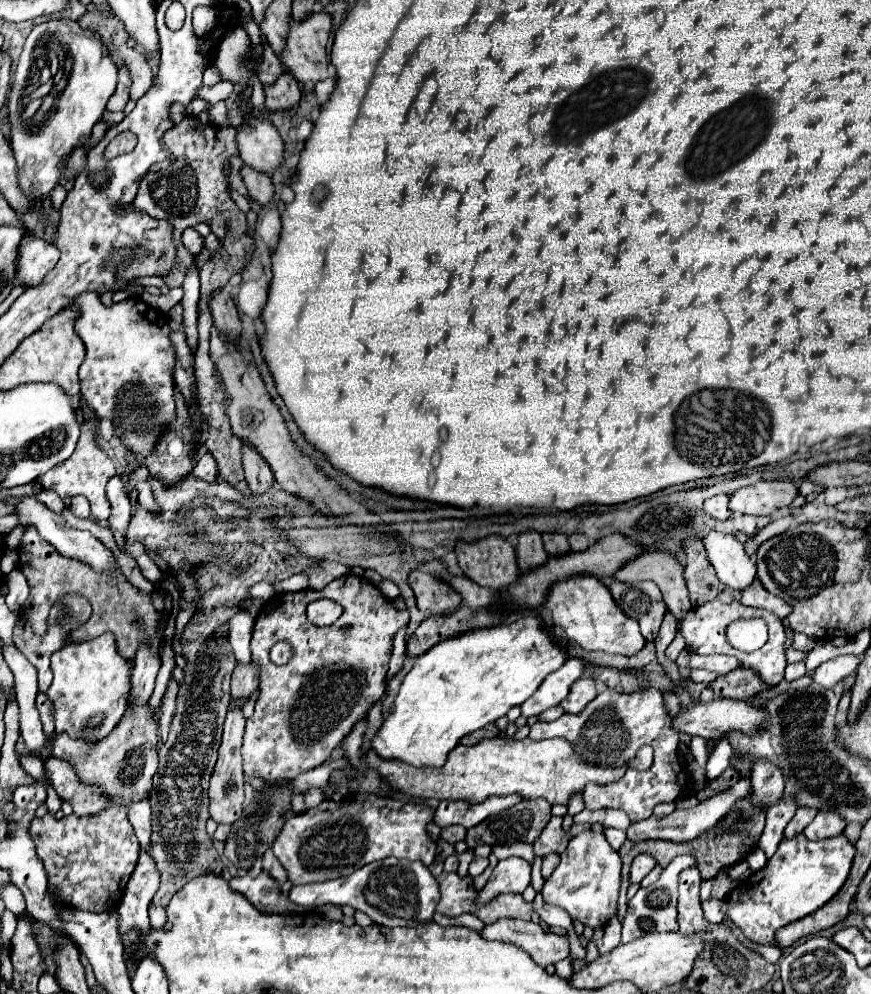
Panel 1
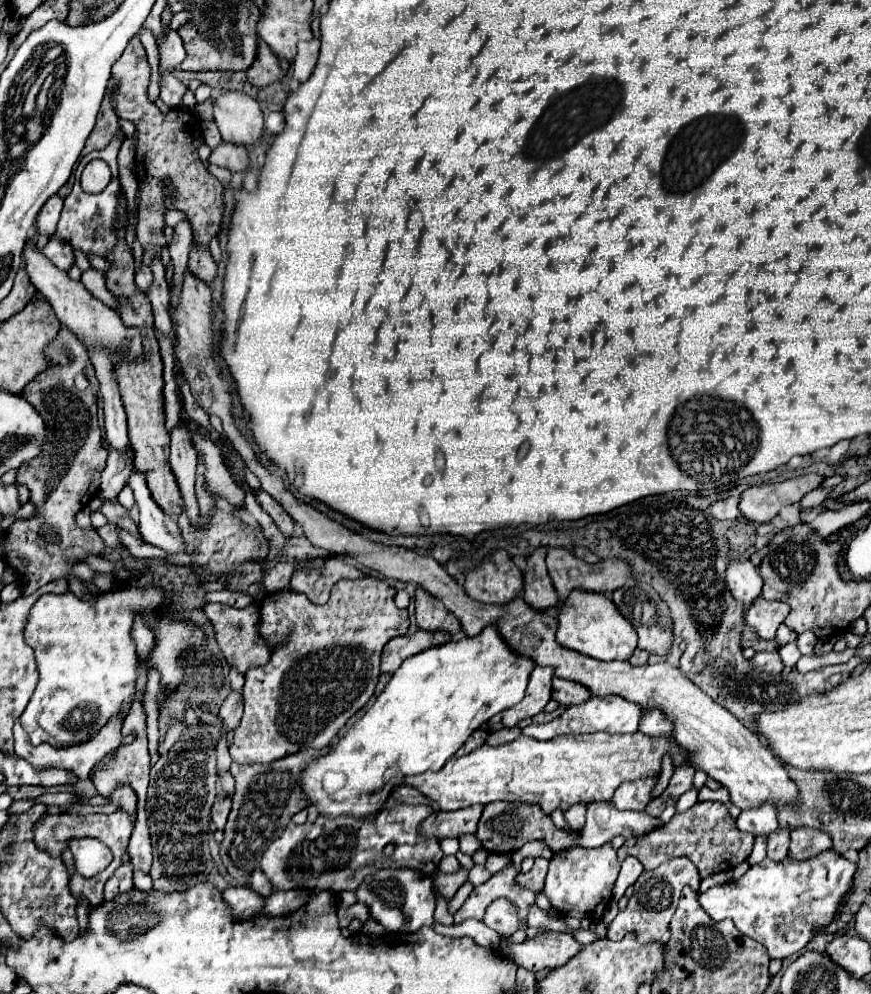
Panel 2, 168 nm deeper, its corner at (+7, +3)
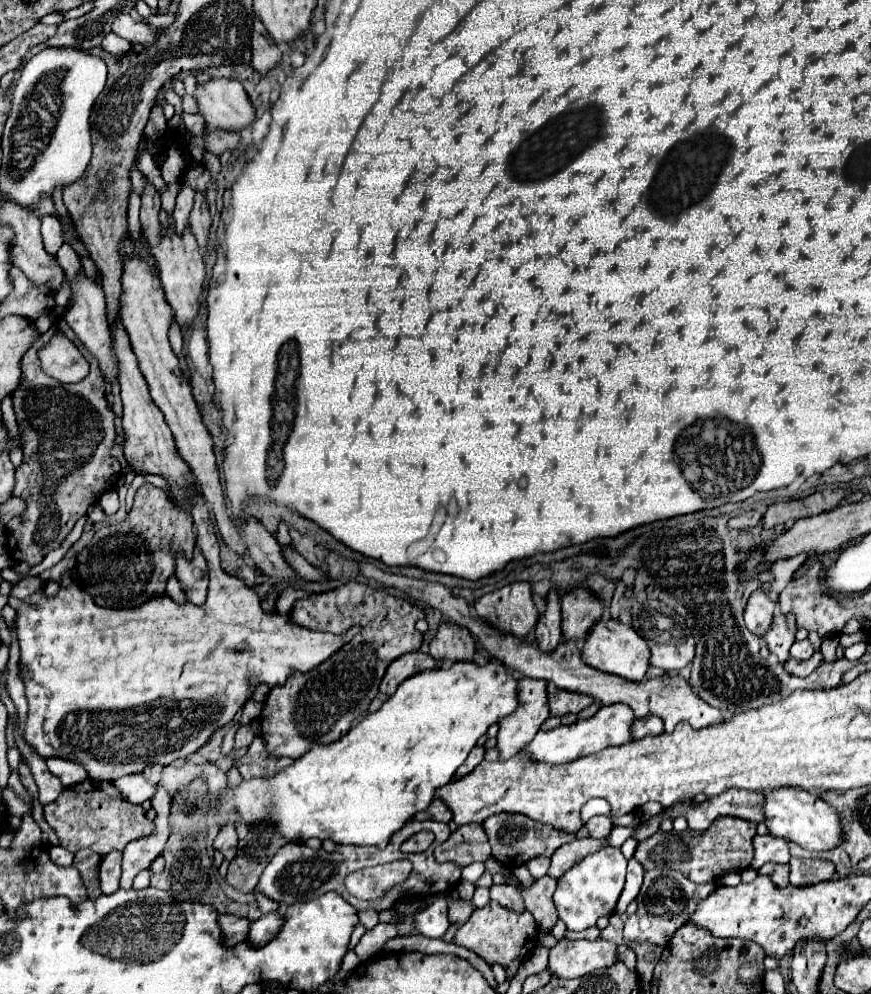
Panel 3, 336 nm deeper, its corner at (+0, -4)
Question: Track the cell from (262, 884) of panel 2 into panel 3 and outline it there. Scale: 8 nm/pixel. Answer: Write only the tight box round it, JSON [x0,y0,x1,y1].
[255,892,279,914]

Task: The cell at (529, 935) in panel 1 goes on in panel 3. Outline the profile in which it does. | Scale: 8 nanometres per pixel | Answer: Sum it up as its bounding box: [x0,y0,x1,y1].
[547,940,617,978]

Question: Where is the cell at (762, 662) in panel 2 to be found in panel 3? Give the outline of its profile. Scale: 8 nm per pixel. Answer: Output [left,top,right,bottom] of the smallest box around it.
[783,652,823,676]

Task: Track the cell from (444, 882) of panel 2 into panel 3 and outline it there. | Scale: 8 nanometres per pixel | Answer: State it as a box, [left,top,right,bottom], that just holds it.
[441,892,475,924]

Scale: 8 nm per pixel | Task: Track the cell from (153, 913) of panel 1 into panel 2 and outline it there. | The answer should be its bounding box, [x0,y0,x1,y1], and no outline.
[134,871,152,891]

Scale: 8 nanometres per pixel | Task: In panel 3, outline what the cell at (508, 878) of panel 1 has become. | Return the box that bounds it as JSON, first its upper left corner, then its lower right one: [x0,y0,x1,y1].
[453,902,539,976]

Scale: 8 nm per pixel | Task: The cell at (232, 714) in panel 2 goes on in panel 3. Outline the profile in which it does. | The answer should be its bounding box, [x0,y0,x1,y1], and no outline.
[235,724,255,748]

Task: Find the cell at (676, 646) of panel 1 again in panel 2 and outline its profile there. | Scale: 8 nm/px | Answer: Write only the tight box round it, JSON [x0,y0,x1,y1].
[546,547,632,603]

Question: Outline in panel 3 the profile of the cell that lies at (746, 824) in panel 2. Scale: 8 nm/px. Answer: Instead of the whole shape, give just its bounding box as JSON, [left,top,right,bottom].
[751,836,791,870]

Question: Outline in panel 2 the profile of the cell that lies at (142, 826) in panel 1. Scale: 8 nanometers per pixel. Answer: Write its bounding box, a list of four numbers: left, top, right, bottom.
[110,785,136,815]

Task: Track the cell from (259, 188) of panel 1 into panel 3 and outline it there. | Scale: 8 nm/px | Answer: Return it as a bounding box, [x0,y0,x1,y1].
[205,130,241,156]

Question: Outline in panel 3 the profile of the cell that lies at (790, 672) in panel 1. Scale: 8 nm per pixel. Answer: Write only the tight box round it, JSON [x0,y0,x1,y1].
[791,640,813,660]

